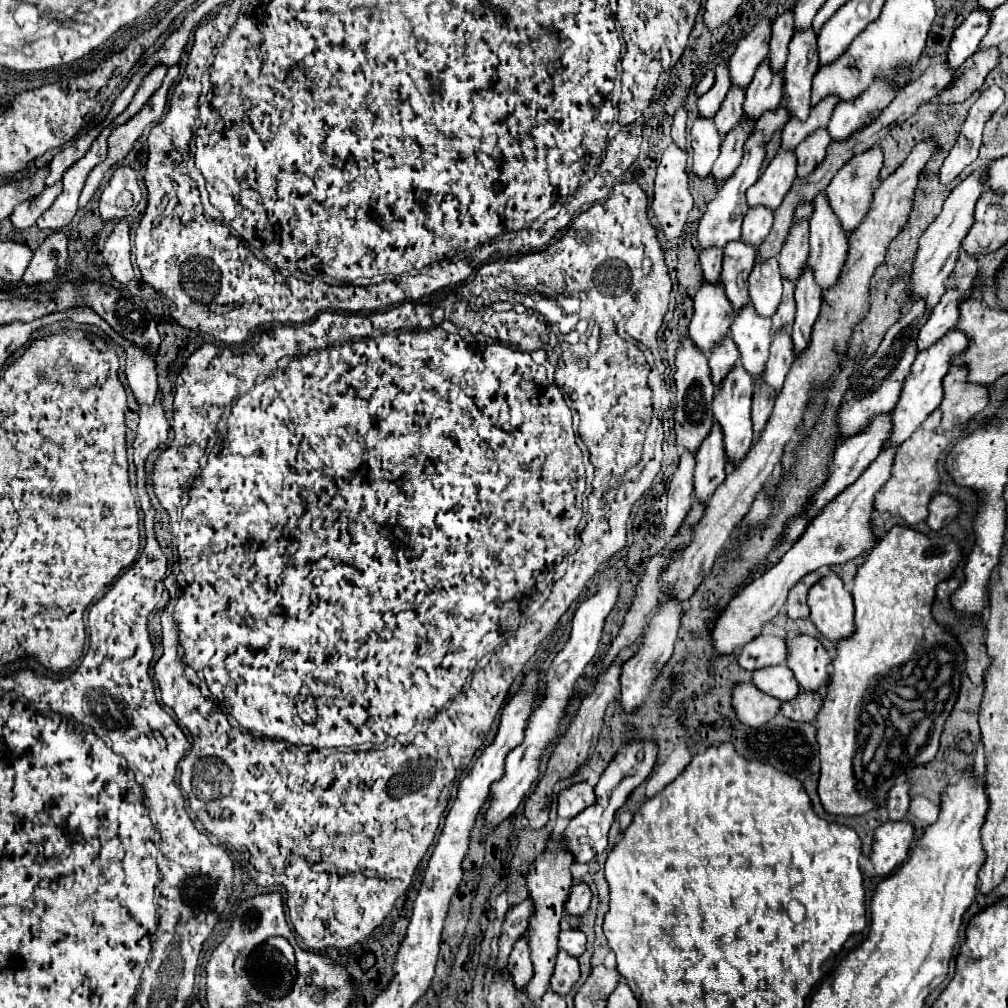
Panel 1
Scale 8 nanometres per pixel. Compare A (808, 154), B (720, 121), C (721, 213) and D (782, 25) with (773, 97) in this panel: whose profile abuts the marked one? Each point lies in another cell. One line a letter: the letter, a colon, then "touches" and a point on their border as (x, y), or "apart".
A: apart
B: touches (742, 103)
C: touches (767, 112)
D: touches (770, 69)

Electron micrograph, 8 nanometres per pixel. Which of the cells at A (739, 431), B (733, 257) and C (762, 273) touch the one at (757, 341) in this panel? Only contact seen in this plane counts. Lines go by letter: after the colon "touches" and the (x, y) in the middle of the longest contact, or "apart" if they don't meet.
A: touches (745, 370)
B: touches (743, 307)
C: touches (758, 313)

